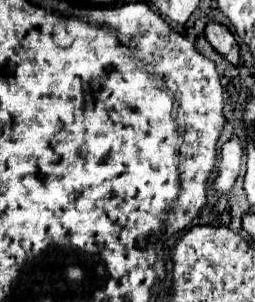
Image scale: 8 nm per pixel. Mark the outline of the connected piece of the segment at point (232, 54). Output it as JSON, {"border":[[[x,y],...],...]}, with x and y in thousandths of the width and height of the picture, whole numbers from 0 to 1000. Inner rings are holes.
{"border":[[[812,76],[804,89],[804,129],[843,156],[851,175],[867,175],[898,209],[937,209],[937,149],[922,123],[898,109],[898,96],[867,76]]]}

